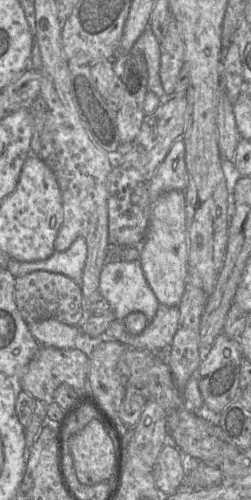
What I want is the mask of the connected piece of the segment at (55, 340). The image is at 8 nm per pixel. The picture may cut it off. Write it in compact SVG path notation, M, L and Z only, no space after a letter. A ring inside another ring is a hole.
M56 319L28 325L30 332L42 347L75 348L75 338L80 332L79 326L68 325Z

